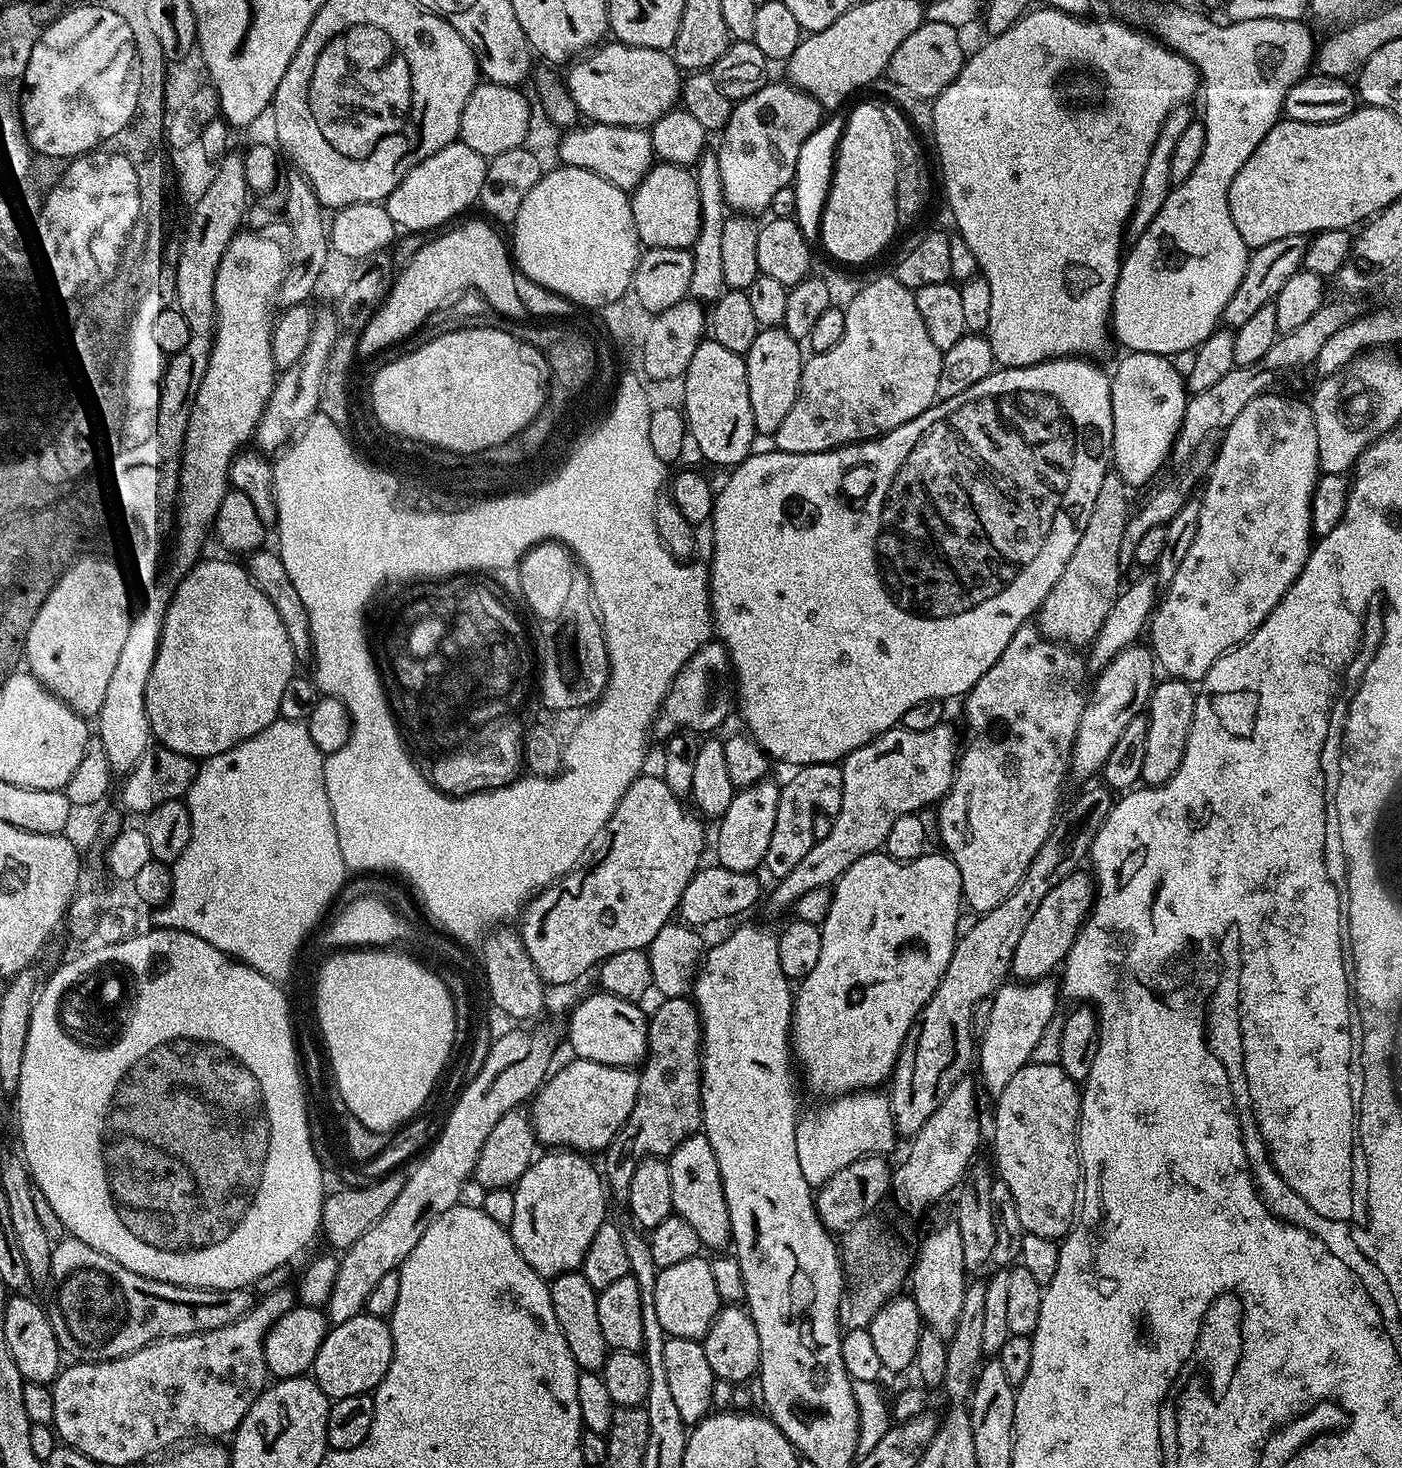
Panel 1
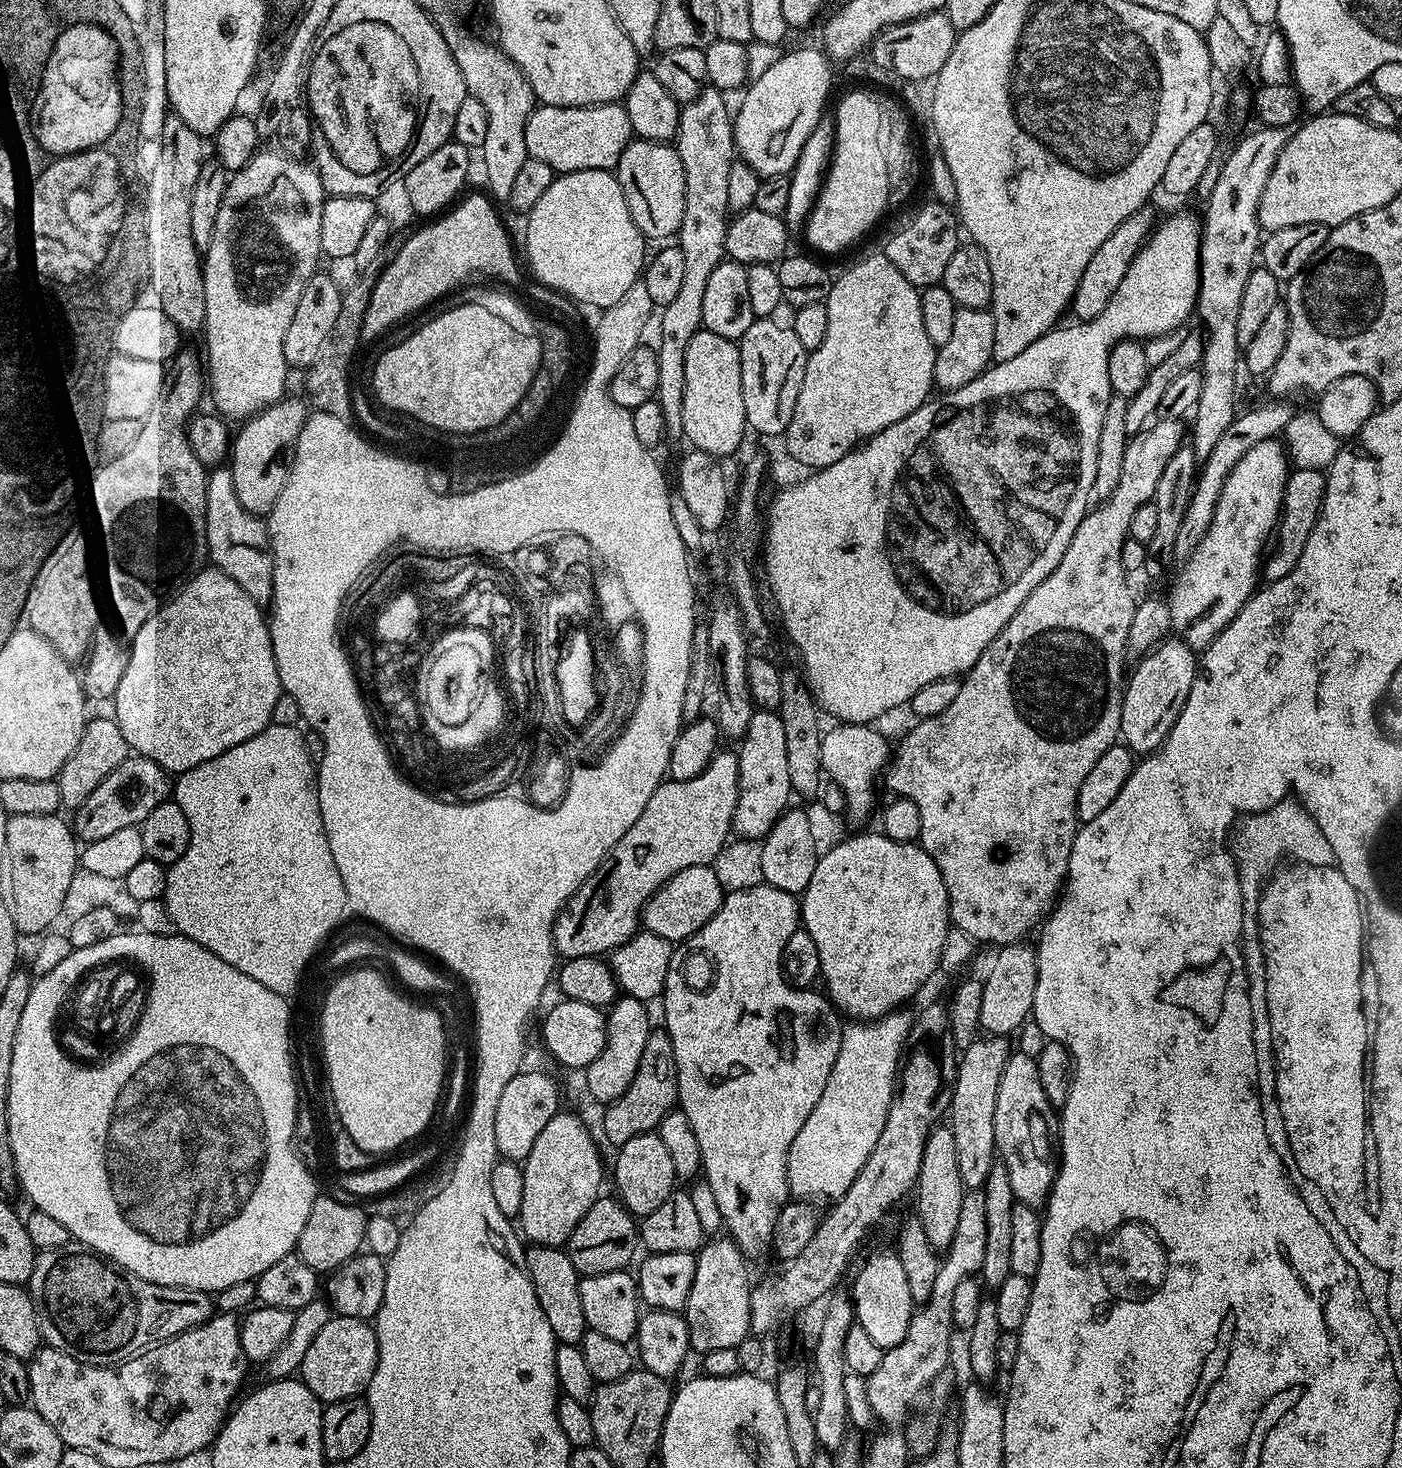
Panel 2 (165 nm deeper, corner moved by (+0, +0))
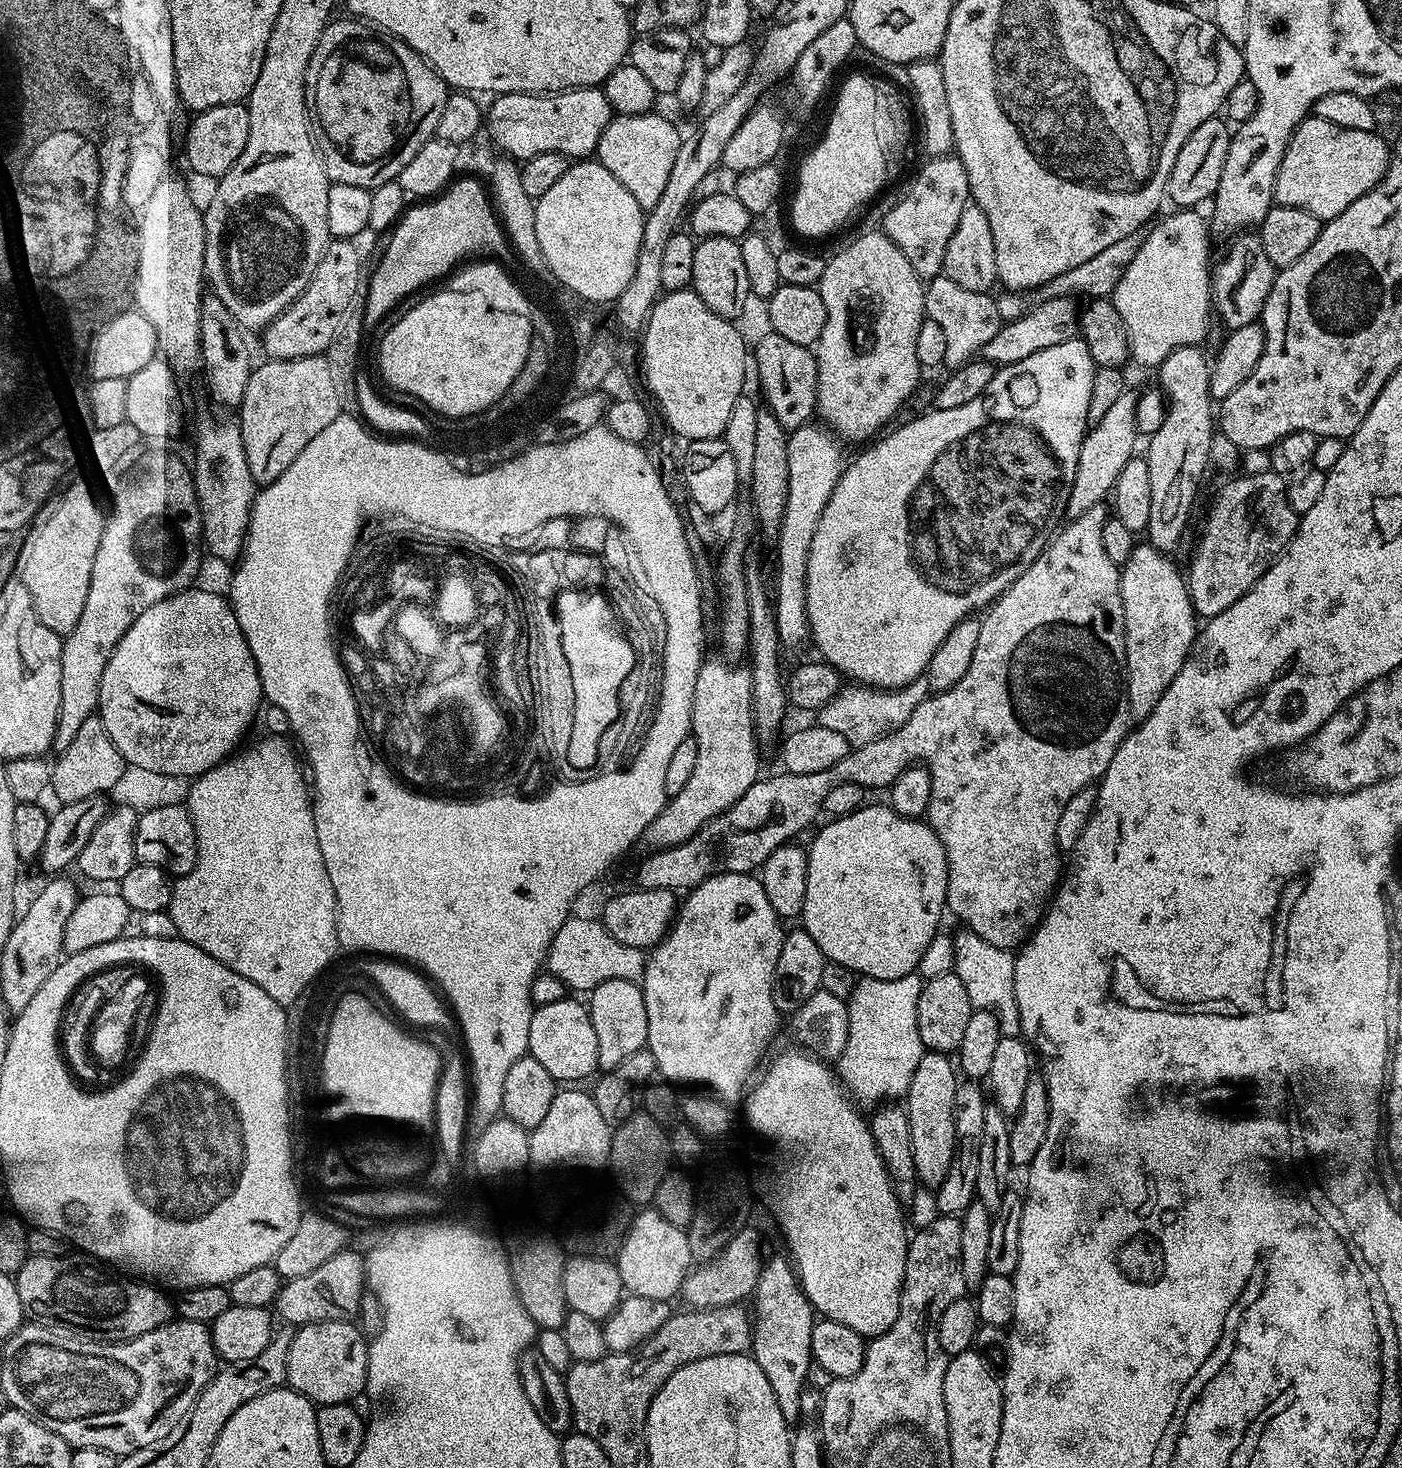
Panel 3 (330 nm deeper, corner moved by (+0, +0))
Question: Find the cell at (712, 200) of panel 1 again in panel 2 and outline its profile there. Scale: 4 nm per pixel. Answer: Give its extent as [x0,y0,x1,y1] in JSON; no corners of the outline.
[655,86,737,442]

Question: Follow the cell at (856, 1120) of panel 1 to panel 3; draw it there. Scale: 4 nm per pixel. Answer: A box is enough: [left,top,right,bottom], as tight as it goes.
[836,973,923,1106]

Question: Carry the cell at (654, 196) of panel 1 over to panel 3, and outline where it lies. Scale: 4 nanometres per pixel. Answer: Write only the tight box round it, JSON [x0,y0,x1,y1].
[594,111,682,210]

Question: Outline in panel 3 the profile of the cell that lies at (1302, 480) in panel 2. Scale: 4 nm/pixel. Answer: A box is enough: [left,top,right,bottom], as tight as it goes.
[1186,471,1298,618]

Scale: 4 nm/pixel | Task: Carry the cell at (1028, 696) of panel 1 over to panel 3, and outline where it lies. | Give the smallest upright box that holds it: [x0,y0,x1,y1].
[636,503,1130,949]

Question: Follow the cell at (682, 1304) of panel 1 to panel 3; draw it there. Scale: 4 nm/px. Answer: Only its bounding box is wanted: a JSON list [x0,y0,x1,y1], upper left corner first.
[614,1206,694,1301]

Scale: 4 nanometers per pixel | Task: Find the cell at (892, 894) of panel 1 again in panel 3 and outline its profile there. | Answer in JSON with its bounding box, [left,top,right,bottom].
[802,803,948,979]

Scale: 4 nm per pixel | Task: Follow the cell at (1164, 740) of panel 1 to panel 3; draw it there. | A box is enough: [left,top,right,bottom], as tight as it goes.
[1120,542,1198,722]

